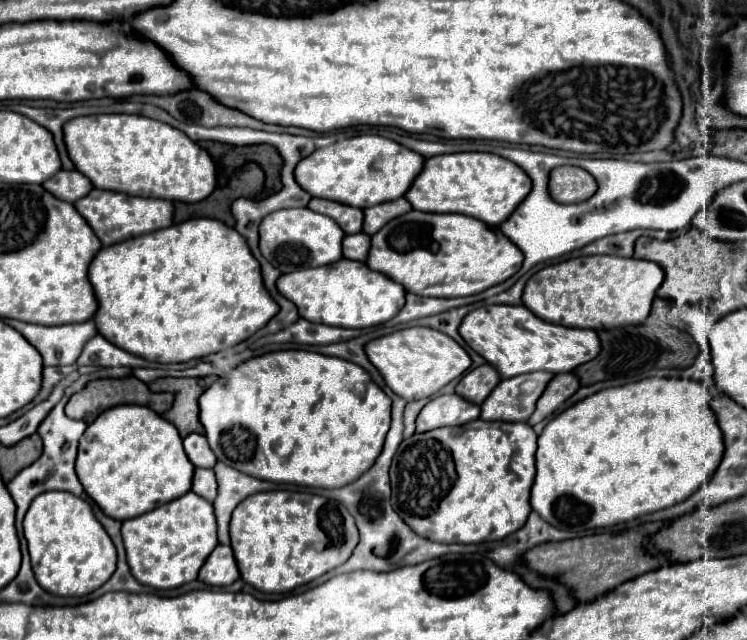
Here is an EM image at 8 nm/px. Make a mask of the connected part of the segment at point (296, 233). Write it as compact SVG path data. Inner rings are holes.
M310 209L274 211L262 219L258 233L260 233L260 253L282 273L320 267L342 259L340 241L344 239L344 233L340 231L340 227L336 227L336 223L332 223L332 219L314 213Z

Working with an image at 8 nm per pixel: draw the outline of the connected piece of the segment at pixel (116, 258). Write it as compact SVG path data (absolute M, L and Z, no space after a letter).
M202 217L188 219L184 223L168 227L164 231L154 231L154 233L148 233L148 235L138 235L134 239L126 239L126 241L120 241L116 245L110 245L110 247L102 247L96 253L96 257L92 259L92 263L90 263L88 279L90 279L94 295L98 299L98 311L94 315L94 323L96 323L98 333L104 339L108 339L110 343L114 343L116 347L120 347L120 349L124 349L124 351L128 351L128 353L132 353L136 357L142 357L142 359L148 359L148 361L156 361L156 363L166 363L166 365L168 363L186 363L186 361L200 359L200 357L224 351L228 347L234 347L240 341L248 339L250 335L254 335L260 327L264 327L278 313L278 305L270 299L268 291L264 289L262 275L260 275L260 265L252 257L244 237L236 229L224 225L218 219L202 219Z

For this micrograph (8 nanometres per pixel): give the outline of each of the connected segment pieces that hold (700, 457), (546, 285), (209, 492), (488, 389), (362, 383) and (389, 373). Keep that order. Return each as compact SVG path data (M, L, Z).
M648 377L636 383L628 383L622 387L608 387L602 389L582 401L578 401L576 405L568 407L566 411L562 411L560 415L556 415L542 431L542 435L538 436L538 451L536 451L536 479L532 485L532 509L544 517L548 523L552 523L554 527L566 529L566 531L584 531L584 529L596 529L596 527L608 527L608 525L616 525L616 523L624 523L630 519L636 519L644 513L652 513L652 511L660 511L664 507L672 507L680 501L684 501L686 497L690 497L700 485L704 485L716 471L716 467L720 465L720 459L724 455L724 439L722 439L722 431L716 423L716 415L710 409L710 393L706 389L706 385L702 381L694 381L694 379L674 379L674 377Z
M588 255L546 265L534 273L524 287L522 301L536 317L544 321L600 331L644 323L662 281L664 271L658 263L634 257Z
M196 469L194 481L192 481L192 491L212 503L216 499L216 493L218 493L214 471L212 469Z
M484 363L472 371L468 371L460 383L456 385L456 393L460 397L464 397L466 401L470 403L476 403L476 405L482 405L482 401L492 393L492 389L500 383L500 375L498 371Z
M292 349L292 351L274 351L266 353L260 357L254 357L242 365L238 365L228 379L220 379L214 385L210 385L198 399L200 403L200 423L204 425L206 439L210 443L210 449L214 451L216 459L226 463L228 467L234 467L246 475L252 475L256 479L264 481L286 481L286 483L296 483L296 485L306 485L306 487L324 487L324 489L334 489L334 487L344 487L352 481L356 481L360 475L364 475L376 457L382 451L386 433L390 429L390 397L370 379L370 375L356 363L340 359L340 357L328 357L320 355L314 351L302 351L302 349Z
M410 327L374 339L366 345L366 355L382 373L386 385L406 401L436 395L444 385L460 377L472 365L470 355L452 337L428 327Z

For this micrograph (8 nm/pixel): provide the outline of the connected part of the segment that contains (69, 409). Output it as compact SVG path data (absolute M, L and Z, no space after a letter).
M134 375L122 377L122 379L96 379L96 381L90 381L82 391L78 391L70 397L70 401L66 403L66 415L70 419L80 419L80 421L92 423L102 411L116 407L116 405L124 405L124 403L146 405L146 407L154 409L156 413L164 413L172 405L172 395L170 393L152 393L148 389L148 385L142 383L140 379L136 379Z

